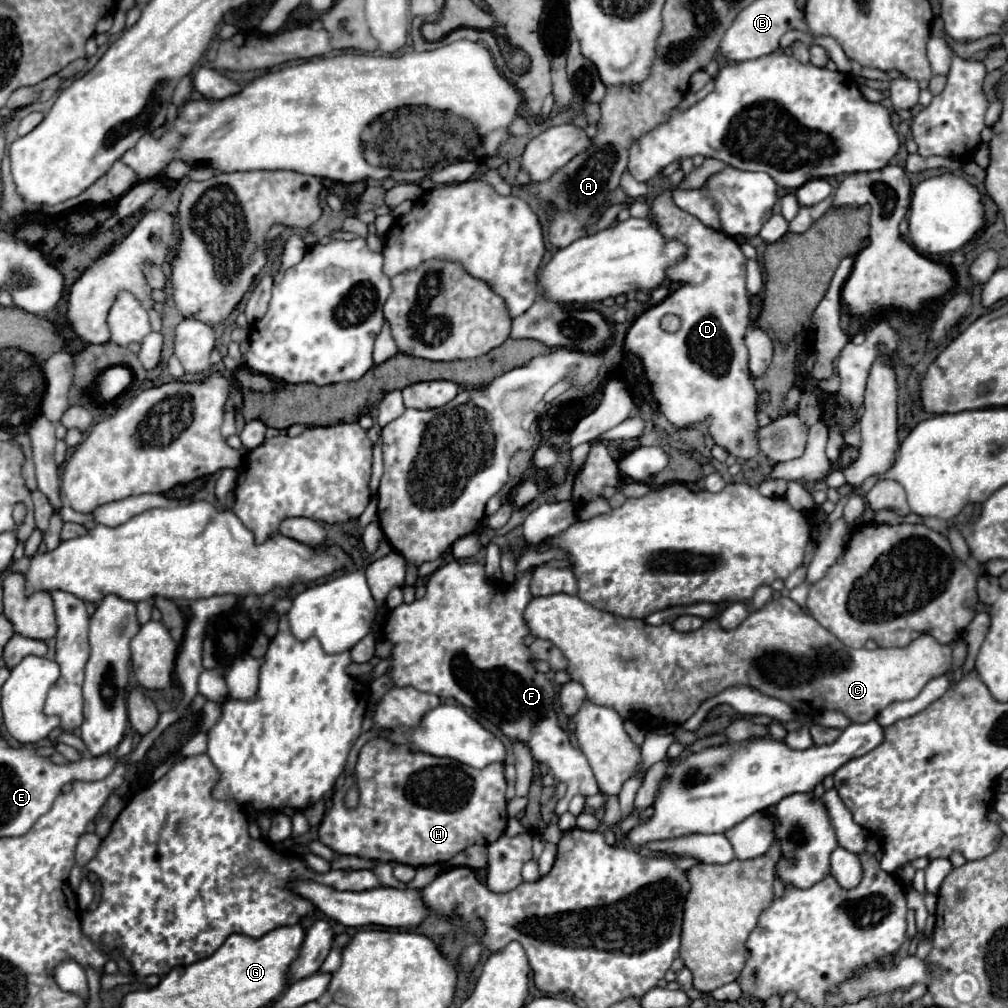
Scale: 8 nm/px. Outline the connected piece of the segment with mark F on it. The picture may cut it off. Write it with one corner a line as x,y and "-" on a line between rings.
451,561
443,565
429,577
427,597
413,601
411,605
403,603
389,613
383,629
385,639
393,645
387,675
393,679
395,687
411,685
417,691
435,693
441,699
457,699
461,705
477,711
481,717
493,721
511,741
521,739
523,743
529,743
533,757
547,765
557,781
567,785
567,797
589,797
599,793
599,789
595,789
597,781
593,779
593,771
585,755
571,745
567,733
559,727
553,709
555,689
543,673
535,671
531,665
533,653
527,645
523,645
523,639
529,635
529,629
523,621
523,609
531,599
529,581
531,575
523,571
517,573
517,585
513,589
501,589
485,577
485,569
479,563

